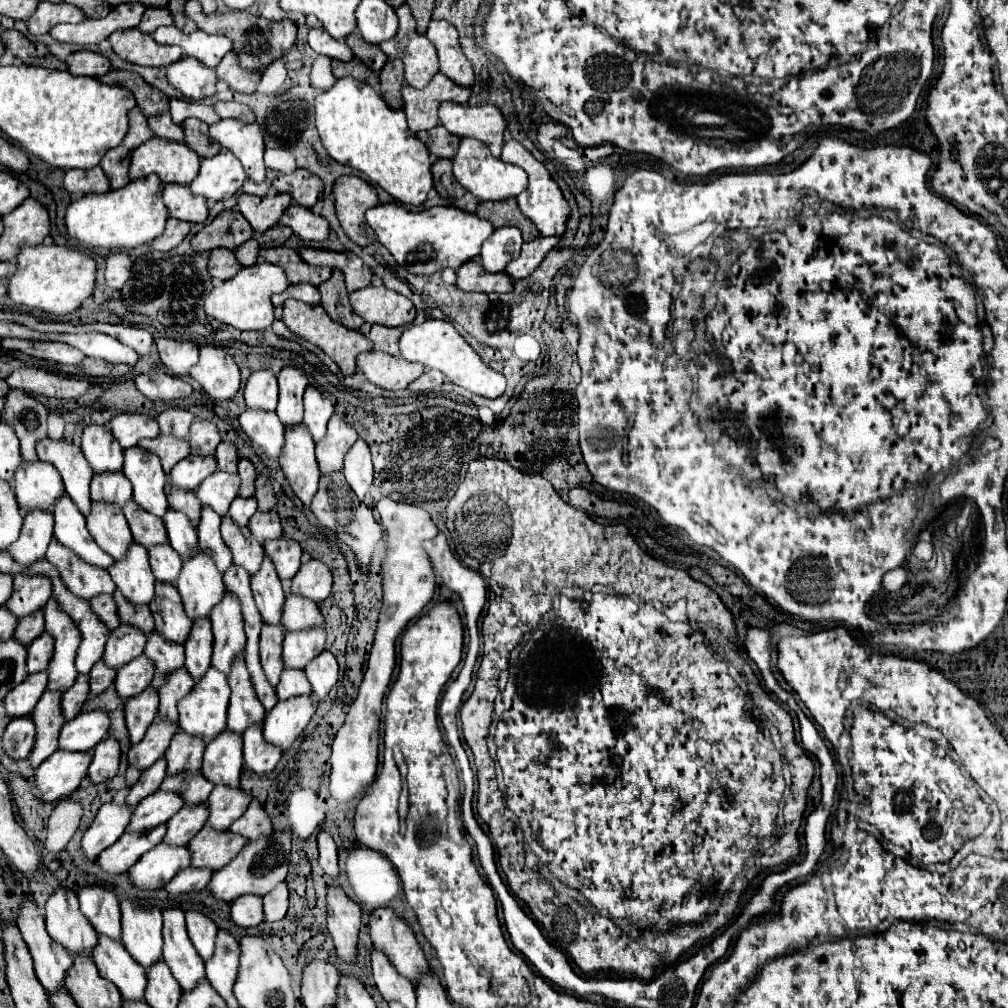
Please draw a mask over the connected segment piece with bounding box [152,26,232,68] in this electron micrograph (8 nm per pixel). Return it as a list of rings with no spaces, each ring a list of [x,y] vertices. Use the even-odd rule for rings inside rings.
[[[162,26],[152,36],[160,44],[180,46],[184,56],[192,56],[210,68],[216,68],[220,60],[226,56],[226,52],[232,50],[230,38],[226,38],[224,34],[208,34],[204,30],[188,34],[176,26]]]

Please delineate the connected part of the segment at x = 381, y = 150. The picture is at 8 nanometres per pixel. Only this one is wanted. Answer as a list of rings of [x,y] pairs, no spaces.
[[[340,78],[328,92],[322,92],[316,98],[316,128],[320,132],[320,140],[328,154],[346,166],[352,166],[364,172],[372,182],[380,184],[388,194],[392,194],[398,202],[408,206],[420,206],[430,188],[432,188],[432,160],[426,144],[410,132],[406,124],[406,114],[402,110],[392,110],[382,100],[382,96],[368,84],[356,82],[356,78]]]

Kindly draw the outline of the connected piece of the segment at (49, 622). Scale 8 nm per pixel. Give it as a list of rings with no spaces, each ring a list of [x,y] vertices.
[[[56,598],[48,600],[48,604],[44,606],[44,614],[46,614],[46,632],[52,632],[56,640],[54,658],[48,666],[48,690],[64,692],[74,684],[78,676],[74,668],[74,658],[82,642],[82,636],[76,624],[72,624],[72,618],[60,610]]]

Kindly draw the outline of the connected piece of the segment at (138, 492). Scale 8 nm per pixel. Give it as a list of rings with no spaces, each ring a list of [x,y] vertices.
[[[132,446],[124,452],[122,472],[134,486],[134,500],[144,510],[162,518],[168,508],[168,502],[164,494],[166,474],[162,470],[160,458],[140,446]]]

